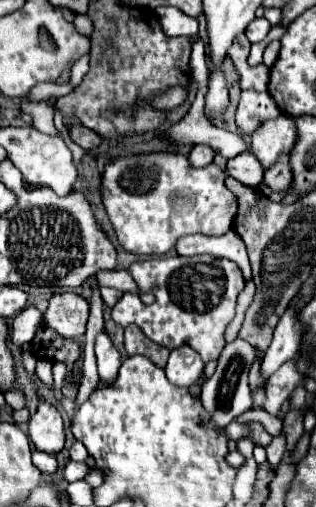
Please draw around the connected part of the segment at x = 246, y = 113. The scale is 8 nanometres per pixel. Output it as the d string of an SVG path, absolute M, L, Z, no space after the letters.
M255 89L241 91L241 101L237 107L237 125L243 133L253 135L253 131L265 121L279 117L281 111L269 93L257 93Z

